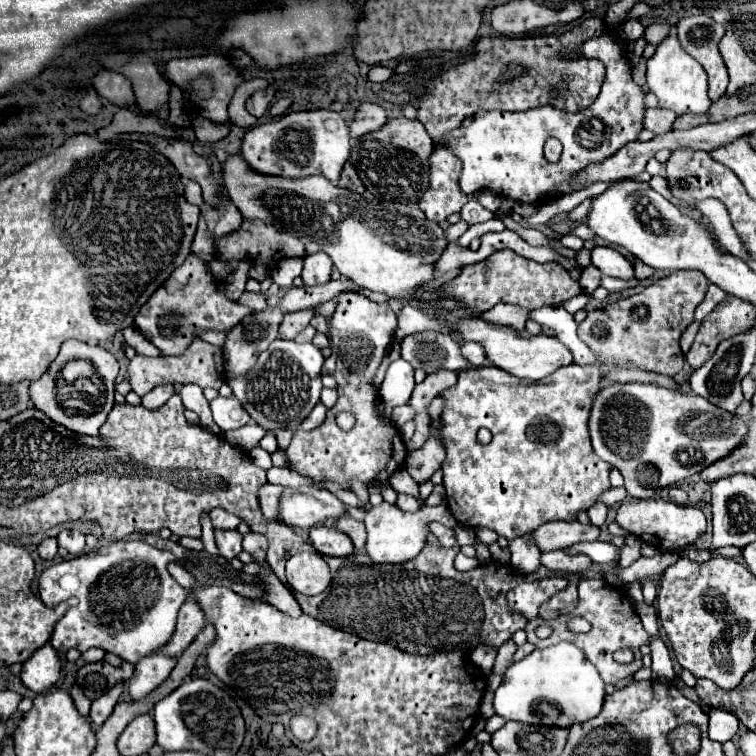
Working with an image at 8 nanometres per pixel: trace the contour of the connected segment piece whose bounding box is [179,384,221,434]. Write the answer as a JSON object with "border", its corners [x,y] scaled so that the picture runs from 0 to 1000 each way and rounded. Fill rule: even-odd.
{"border":[[[258,508],[243,509],[237,520],[243,538],[258,545],[265,553],[265,562],[279,573],[292,573],[290,565],[283,560],[278,534],[269,521],[269,515]]]}

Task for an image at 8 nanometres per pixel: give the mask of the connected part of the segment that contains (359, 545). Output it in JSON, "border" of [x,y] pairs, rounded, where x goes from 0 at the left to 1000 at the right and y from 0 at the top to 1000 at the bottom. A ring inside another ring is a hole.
{"border":[[[454,684],[454,687],[443,689],[443,700],[446,700],[446,702],[454,702],[456,708],[462,708],[462,713],[467,716],[472,731],[480,729],[485,705],[483,705],[483,694],[480,694],[478,689],[472,689],[472,687],[467,687],[467,684]]]}

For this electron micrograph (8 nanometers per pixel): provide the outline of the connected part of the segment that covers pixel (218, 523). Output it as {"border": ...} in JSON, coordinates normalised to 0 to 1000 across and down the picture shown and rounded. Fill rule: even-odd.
{"border":[[[282,673],[279,679],[276,679],[276,684],[279,684],[279,692],[282,692],[282,700],[313,700],[313,694],[319,692],[319,687],[316,684],[311,684],[308,679],[300,679],[300,676],[295,676],[295,673]]]}

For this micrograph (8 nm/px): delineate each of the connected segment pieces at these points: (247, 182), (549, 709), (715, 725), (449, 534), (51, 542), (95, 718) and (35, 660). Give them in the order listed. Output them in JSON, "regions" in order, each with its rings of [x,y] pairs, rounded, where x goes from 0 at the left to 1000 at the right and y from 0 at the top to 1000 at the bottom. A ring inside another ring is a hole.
{"regions":[[[[319,202],[300,205],[295,216],[295,250],[306,269],[329,292],[348,292],[364,298],[398,316],[403,335],[433,335],[451,364],[467,369],[475,380],[488,385],[533,393],[552,377],[573,369],[570,351],[581,343],[591,319],[575,292],[567,292],[557,276],[544,276],[533,269],[507,266],[488,253],[480,258],[451,250],[425,231],[401,237],[380,237],[369,231],[348,231],[332,224]],[[425,269],[446,269],[448,295],[425,298]]],[[[742,848],[721,858],[708,858],[694,872],[679,877],[655,914],[652,935],[657,946],[676,954],[750,964],[792,946],[800,919],[790,882],[758,851]]],[[[940,938],[938,940],[938,975],[943,980],[964,980],[970,978],[970,972],[975,970],[978,962],[978,951],[956,938]]],[[[570,692],[570,705],[581,713],[581,718],[586,724],[599,724],[602,721],[602,705],[599,705],[599,700],[594,700],[594,697],[583,694],[583,692]]],[[[62,710],[49,721],[49,731],[54,739],[70,739],[75,734],[75,713],[73,710]]],[[[163,903],[155,906],[155,909],[149,909],[142,919],[136,919],[128,927],[120,930],[120,954],[123,954],[126,962],[134,962],[142,954],[142,948],[149,943],[160,914],[163,914]]],[[[57,853],[52,856],[52,861],[46,861],[41,872],[30,877],[25,896],[38,914],[54,919],[78,898],[78,888],[81,888],[81,877],[75,861],[67,853]]]]}

